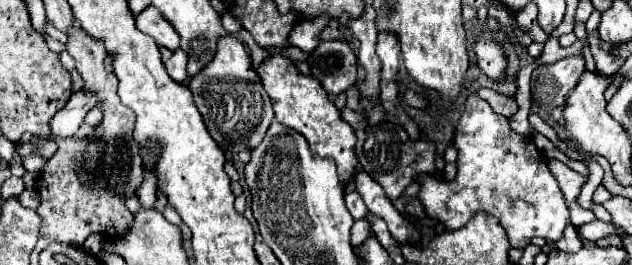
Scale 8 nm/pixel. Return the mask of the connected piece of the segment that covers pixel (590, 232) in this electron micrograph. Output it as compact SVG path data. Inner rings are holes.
M594 220L594 222L590 222L590 224L578 226L578 236L580 236L580 238L588 238L588 240L592 240L592 242L596 242L598 238L608 236L608 234L616 234L616 230L614 230L610 224L604 224L602 220Z

